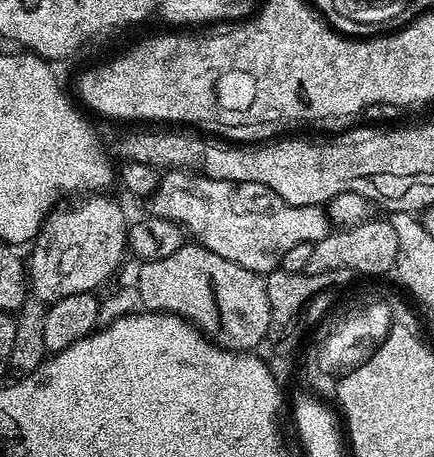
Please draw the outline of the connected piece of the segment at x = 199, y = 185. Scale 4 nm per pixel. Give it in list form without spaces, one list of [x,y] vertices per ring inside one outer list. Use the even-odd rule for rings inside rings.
[[[197,170],[167,171],[159,179],[158,189],[148,198],[148,204],[150,204],[149,211],[153,215],[168,218],[173,224],[178,224],[187,237],[212,250],[212,254],[220,254],[220,258],[228,258],[228,262],[236,262],[236,266],[244,266],[244,270],[252,270],[259,274],[281,269],[282,259],[293,248],[298,248],[301,244],[312,245],[332,231],[332,223],[325,207],[313,204],[298,208],[260,182],[237,184],[231,180],[217,180],[211,176],[203,176]]]

